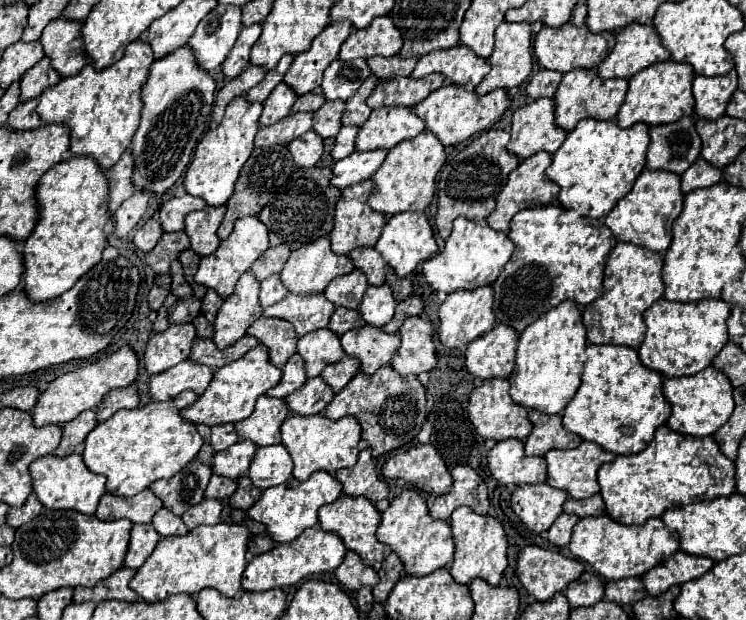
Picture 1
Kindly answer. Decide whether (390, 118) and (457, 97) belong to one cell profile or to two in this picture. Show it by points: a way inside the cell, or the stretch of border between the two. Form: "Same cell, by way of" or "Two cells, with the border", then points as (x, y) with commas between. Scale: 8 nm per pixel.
Two cells, with the border (413, 108), (414, 113), (418, 117), (420, 117), (422, 121), (424, 121), (425, 130)

